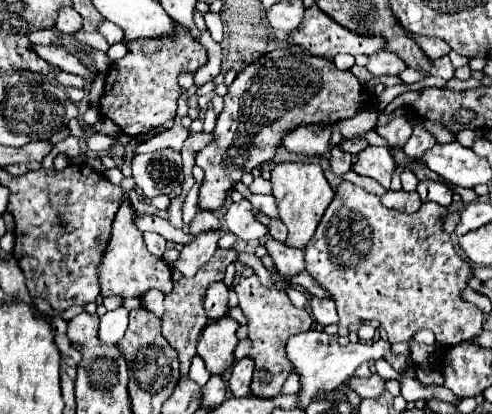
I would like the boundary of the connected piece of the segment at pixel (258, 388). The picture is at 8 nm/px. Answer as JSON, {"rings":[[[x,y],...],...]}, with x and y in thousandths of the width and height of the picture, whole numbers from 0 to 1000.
{"rings":[[[478,662],[478,705],[486,715],[486,744],[494,749],[506,783],[506,816],[514,841],[506,860],[518,870],[518,899],[510,923],[510,952],[522,961],[559,961],[571,952],[575,923],[591,903],[591,879],[579,850],[583,821],[608,802],[624,802],[636,792],[636,768],[624,749],[600,744],[579,705],[547,700],[526,686],[526,671],[514,662],[506,671]]]}

